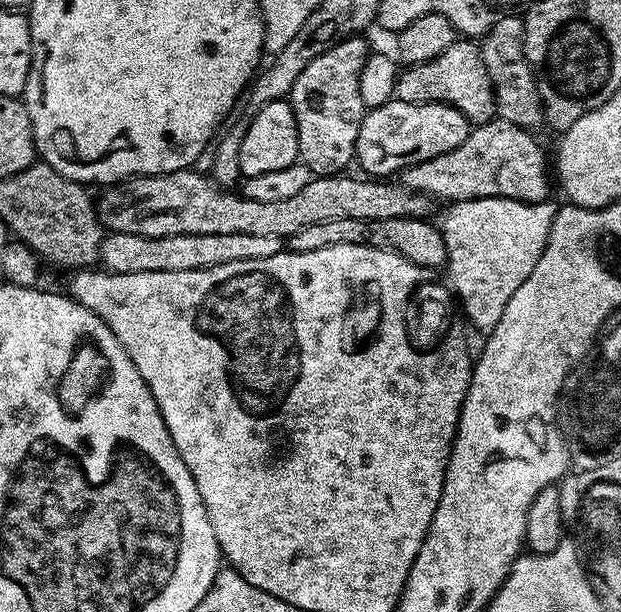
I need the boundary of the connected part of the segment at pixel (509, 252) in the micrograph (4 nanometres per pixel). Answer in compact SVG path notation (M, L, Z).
M473 198L467 202L455 202L450 211L440 221L440 229L446 245L446 266L450 270L450 282L458 293L458 302L466 313L465 321L471 326L489 332L496 328L500 316L504 316L504 308L508 308L508 300L516 293L516 288L532 276L532 268L536 268L536 260L550 243L550 229L554 223L556 206L553 201L517 202L507 198Z

